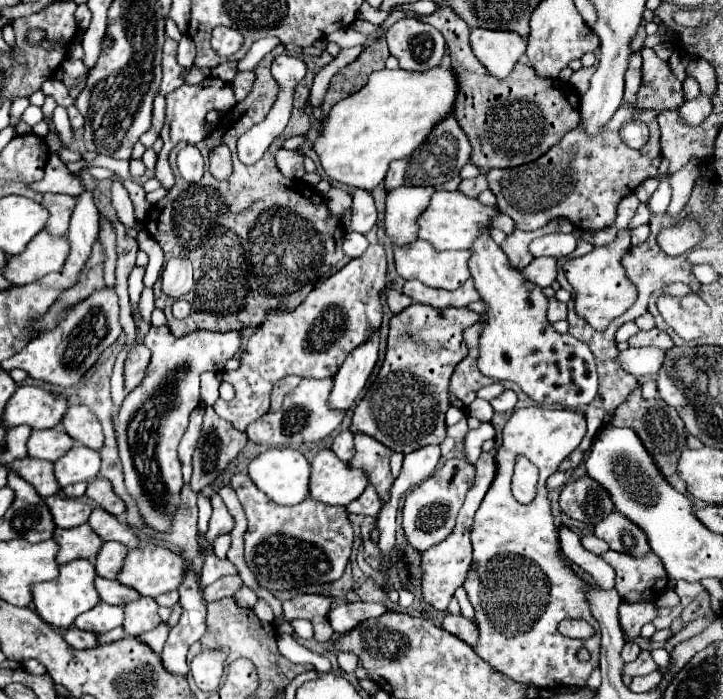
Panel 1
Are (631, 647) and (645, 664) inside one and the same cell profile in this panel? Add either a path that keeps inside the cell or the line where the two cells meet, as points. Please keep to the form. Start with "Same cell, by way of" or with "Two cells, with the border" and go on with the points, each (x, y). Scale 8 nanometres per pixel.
Two cells, with the border (625, 664), (634, 662), (638, 658), (638, 655), (640, 654), (641, 648), (643, 646)

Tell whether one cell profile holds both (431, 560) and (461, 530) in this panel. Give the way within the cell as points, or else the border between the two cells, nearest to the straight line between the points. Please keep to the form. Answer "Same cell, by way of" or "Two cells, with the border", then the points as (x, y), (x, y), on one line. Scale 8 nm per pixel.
Same cell, by way of (449, 548)

